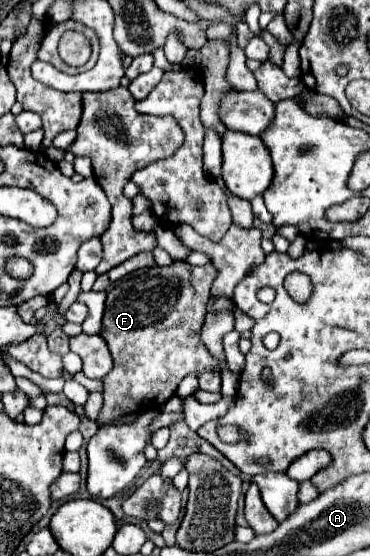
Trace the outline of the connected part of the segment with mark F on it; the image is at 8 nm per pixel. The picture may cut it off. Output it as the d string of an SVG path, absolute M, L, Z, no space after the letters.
M174 262L170 268L160 268L160 266L152 266L148 270L144 270L142 274L130 274L126 276L124 280L120 280L116 286L112 286L108 290L108 298L106 298L106 310L104 310L104 318L102 318L102 330L100 330L100 336L106 340L108 348L110 348L110 354L114 358L114 368L108 372L108 376L102 380L104 382L104 408L100 410L100 416L98 422L100 426L104 424L110 424L112 420L118 420L122 416L128 416L128 414L140 414L142 410L154 410L154 406L162 406L170 396L176 394L176 388L180 384L180 380L186 376L186 374L192 374L192 372L224 372L228 370L228 364L226 360L218 360L216 356L212 356L208 352L208 348L202 344L200 340L200 332L202 332L202 324L204 324L204 316L206 316L206 308L204 304L208 302L208 296L210 296L210 286L212 286L212 278L206 278L206 270L202 270L202 266L188 266L186 262Z

